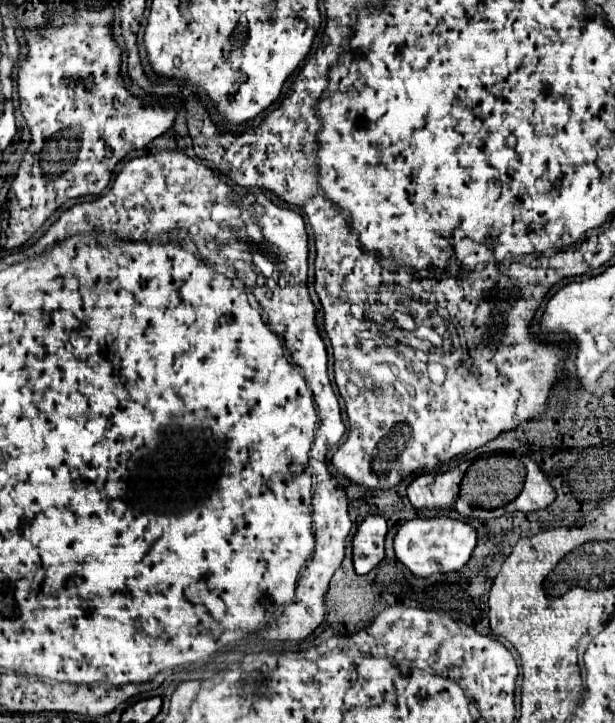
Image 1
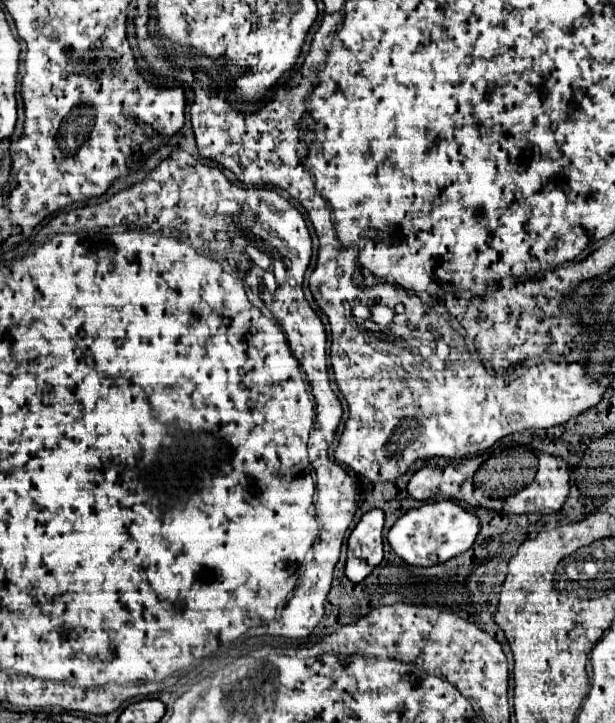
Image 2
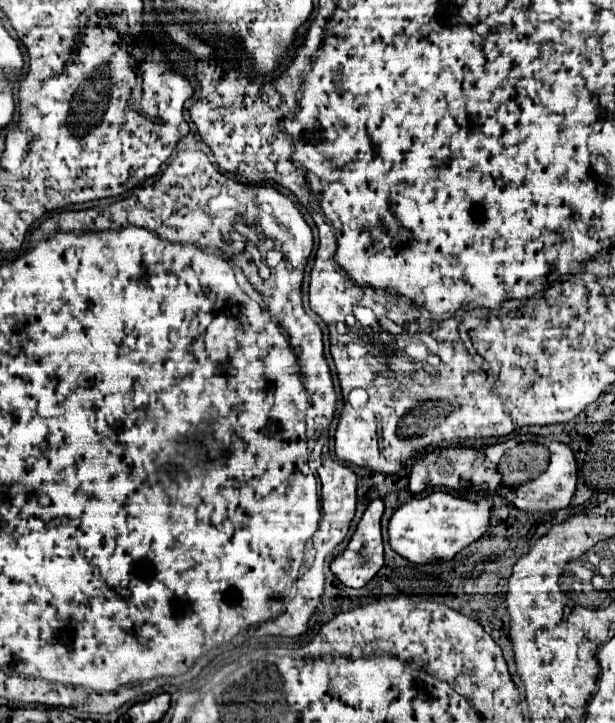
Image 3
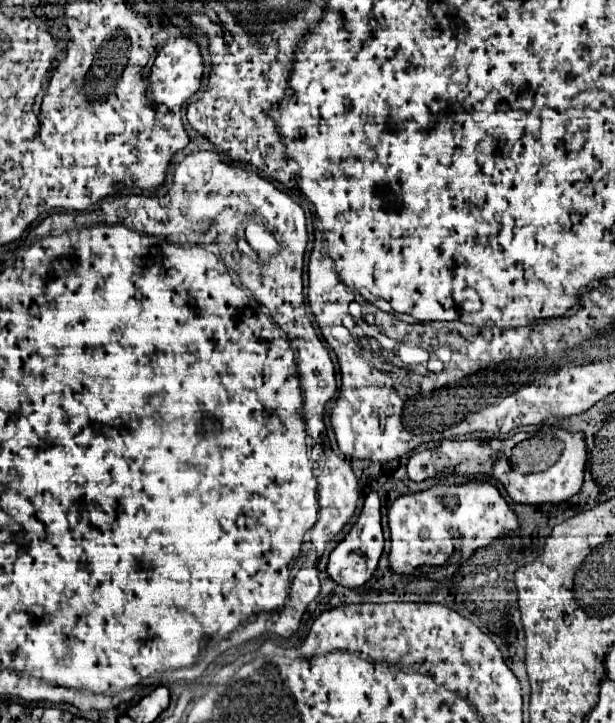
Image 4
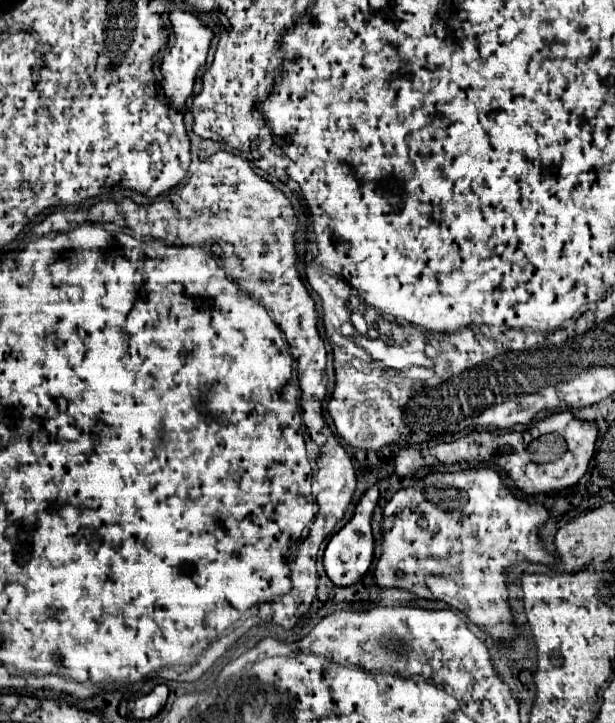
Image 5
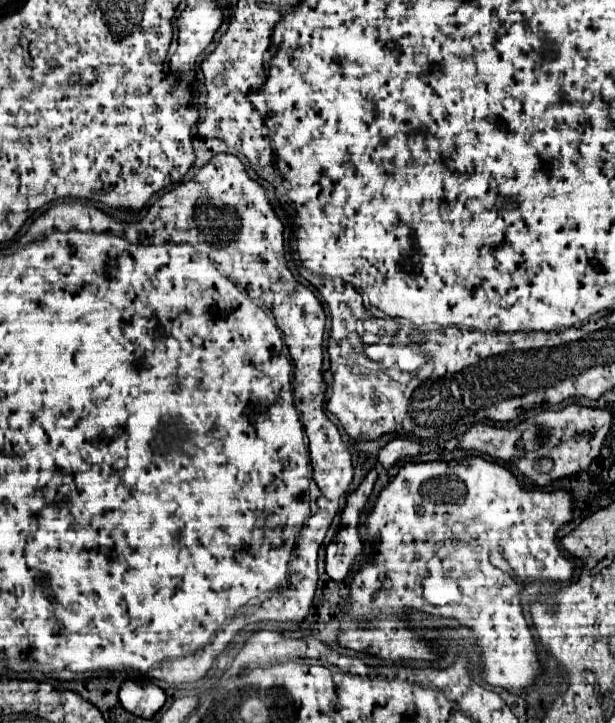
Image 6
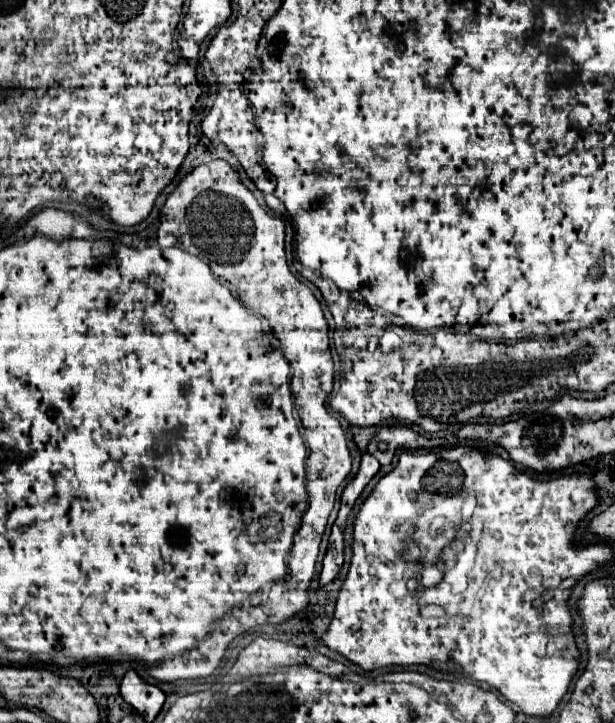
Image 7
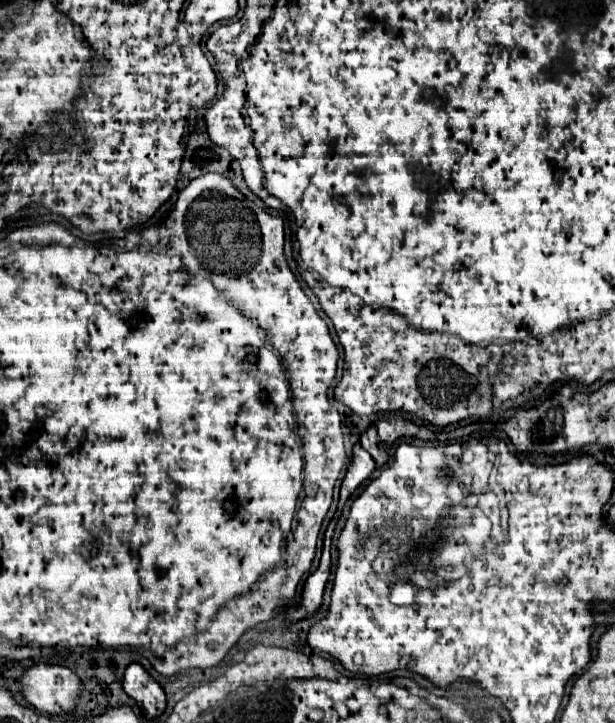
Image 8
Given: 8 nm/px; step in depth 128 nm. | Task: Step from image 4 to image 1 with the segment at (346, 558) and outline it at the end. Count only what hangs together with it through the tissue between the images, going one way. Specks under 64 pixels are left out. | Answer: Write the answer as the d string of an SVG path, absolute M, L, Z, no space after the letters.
M368 516L354 536L354 570L356 574L368 574L384 559L384 538L388 526L382 516Z

